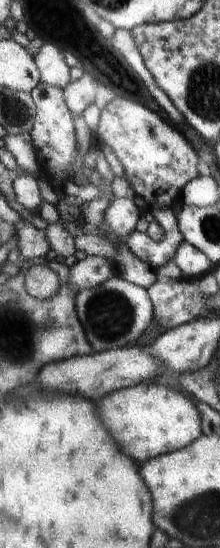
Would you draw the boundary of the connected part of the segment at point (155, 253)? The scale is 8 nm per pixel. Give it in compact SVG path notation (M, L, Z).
M173 207L156 209L155 213L166 229L166 238L163 241L157 241L147 232L136 229L126 243L138 255L138 258L153 265L157 270L171 263L171 260L175 260L180 245L186 240Z

